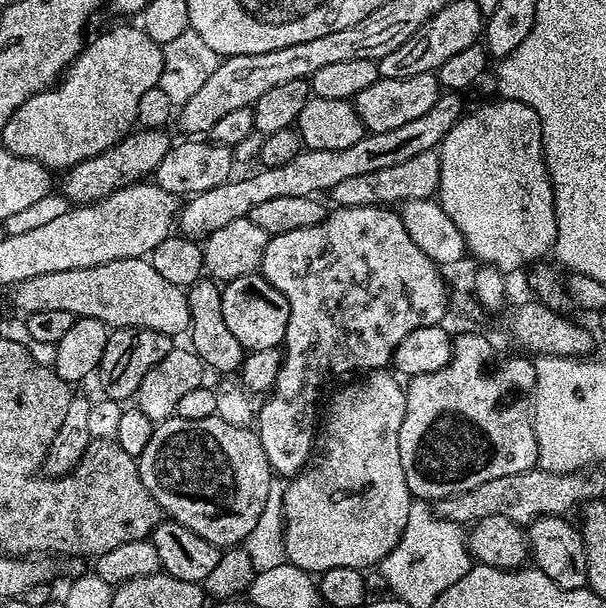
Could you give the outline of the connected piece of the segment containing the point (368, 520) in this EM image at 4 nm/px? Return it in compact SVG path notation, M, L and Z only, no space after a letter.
M375 370L355 380L358 381L346 385L333 396L327 410L325 407L316 434L316 447L308 466L291 479L287 483L290 485L282 492L282 516L286 519L286 559L289 563L300 566L300 570L311 574L321 574L336 566L352 566L366 570L369 569L369 564L381 565L382 559L394 549L396 542L404 534L404 526L408 526L408 510L412 497L408 490L408 482L404 478L399 446L400 427L407 409L405 387L393 373L386 370Z

